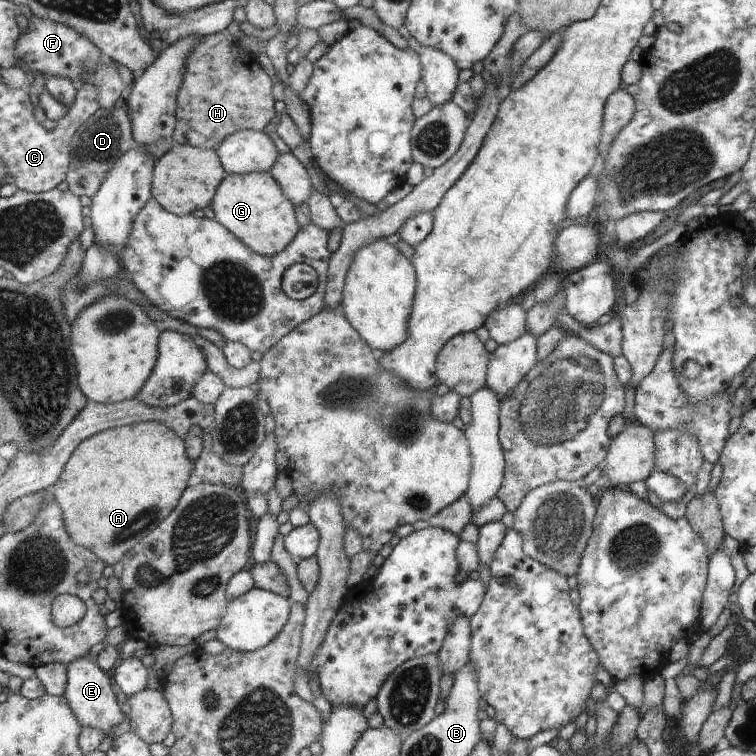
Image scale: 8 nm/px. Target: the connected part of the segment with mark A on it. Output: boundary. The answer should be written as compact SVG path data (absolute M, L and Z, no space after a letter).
M153 421L110 429L80 444L68 462L61 480L50 490L63 508L67 528L76 543L99 555L112 567L124 562L127 555L148 538L181 504L190 487L190 478L197 471L187 440L166 424Z

